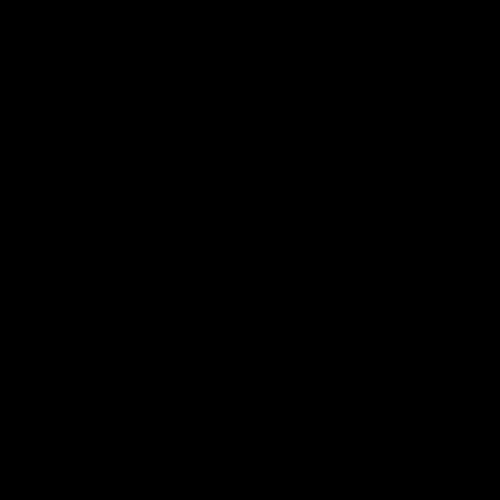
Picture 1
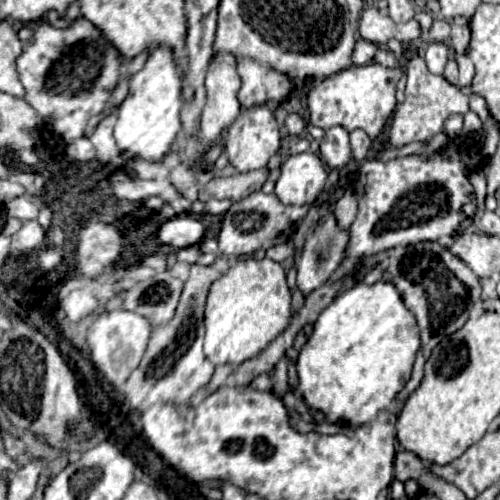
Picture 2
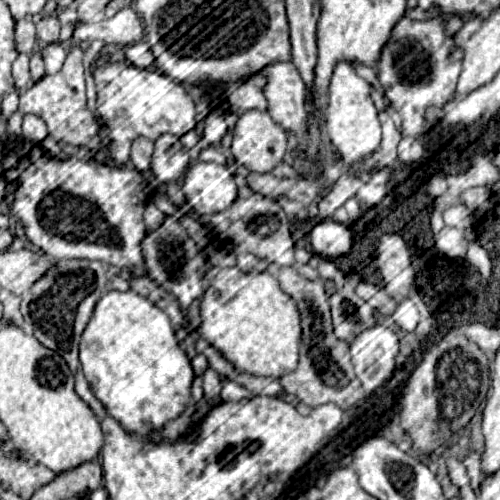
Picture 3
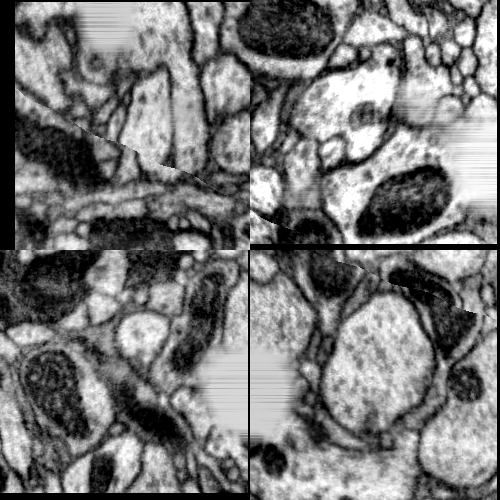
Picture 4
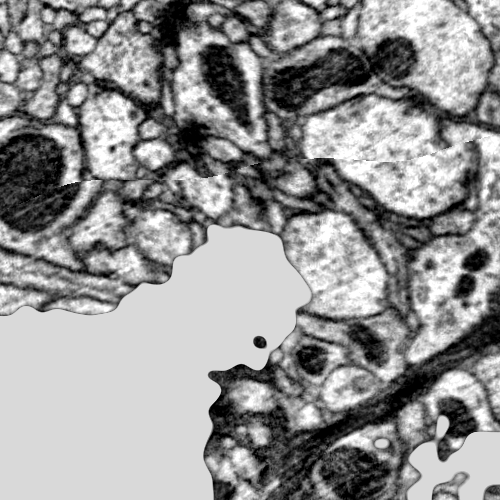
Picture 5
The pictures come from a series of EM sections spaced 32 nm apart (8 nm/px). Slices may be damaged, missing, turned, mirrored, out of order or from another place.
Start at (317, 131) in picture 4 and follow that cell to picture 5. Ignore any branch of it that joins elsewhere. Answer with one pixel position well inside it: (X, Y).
(109, 120)

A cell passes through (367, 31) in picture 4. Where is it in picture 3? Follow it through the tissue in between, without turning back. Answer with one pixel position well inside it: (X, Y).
(123, 29)

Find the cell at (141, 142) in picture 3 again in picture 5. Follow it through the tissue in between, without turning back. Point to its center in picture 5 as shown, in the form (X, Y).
(150, 128)

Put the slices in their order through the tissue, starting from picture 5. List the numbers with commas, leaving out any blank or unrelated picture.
5, 2, 3, 4

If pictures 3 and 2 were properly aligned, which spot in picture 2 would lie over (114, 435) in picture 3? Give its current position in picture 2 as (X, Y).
(382, 424)

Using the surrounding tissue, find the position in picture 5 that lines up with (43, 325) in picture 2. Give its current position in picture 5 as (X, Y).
(319, 446)

